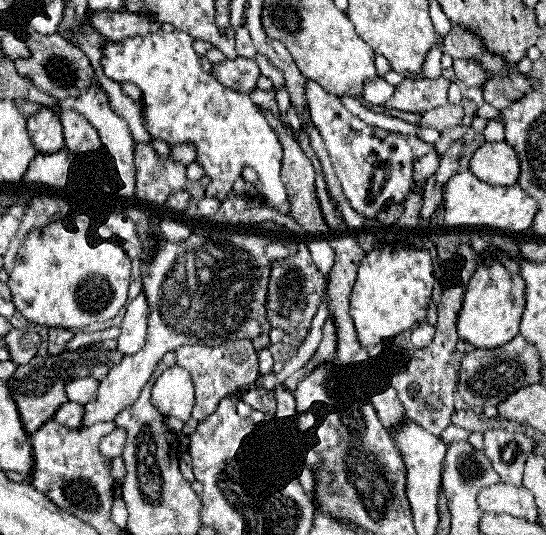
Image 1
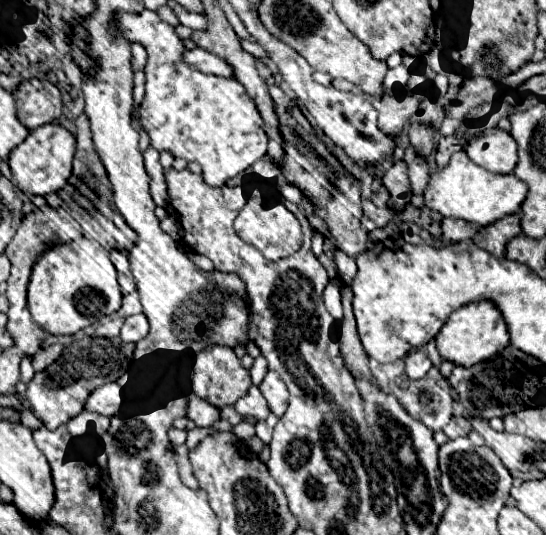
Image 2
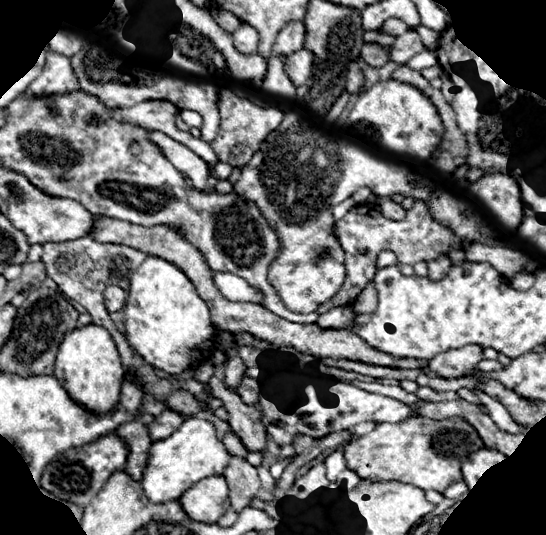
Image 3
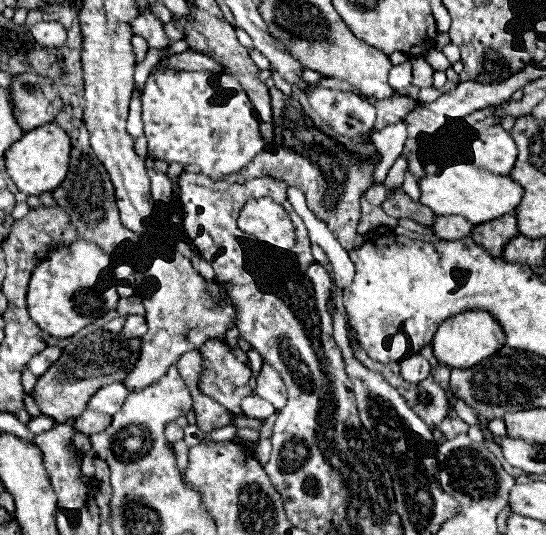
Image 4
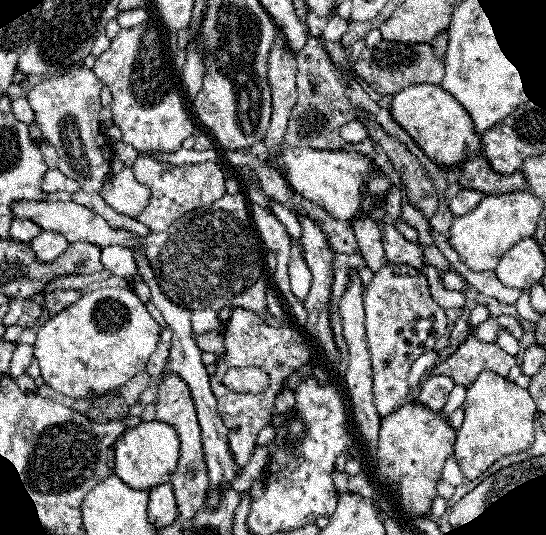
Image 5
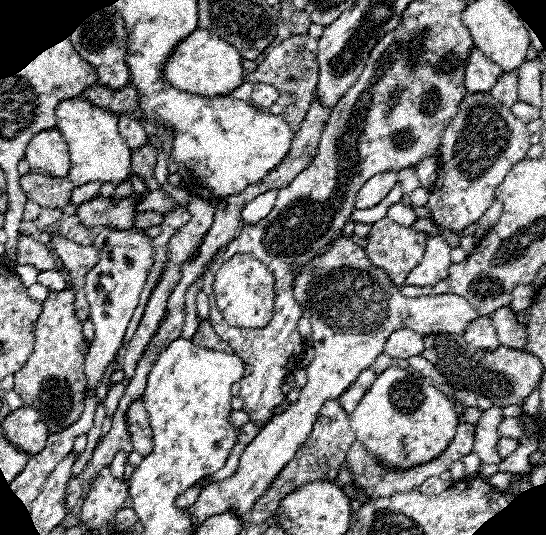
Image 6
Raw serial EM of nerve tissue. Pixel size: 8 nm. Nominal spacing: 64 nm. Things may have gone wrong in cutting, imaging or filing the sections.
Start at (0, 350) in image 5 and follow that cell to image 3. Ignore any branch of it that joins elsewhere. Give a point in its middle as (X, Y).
(401, 48)

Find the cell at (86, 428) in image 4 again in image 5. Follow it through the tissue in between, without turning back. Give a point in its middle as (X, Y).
(25, 229)

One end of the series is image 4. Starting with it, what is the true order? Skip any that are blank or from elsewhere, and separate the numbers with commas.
4, 2, 6, 3, 1, 5

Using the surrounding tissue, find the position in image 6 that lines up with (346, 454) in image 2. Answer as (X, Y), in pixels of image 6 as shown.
(383, 100)

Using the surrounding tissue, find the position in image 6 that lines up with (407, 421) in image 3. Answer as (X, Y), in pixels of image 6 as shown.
(84, 362)

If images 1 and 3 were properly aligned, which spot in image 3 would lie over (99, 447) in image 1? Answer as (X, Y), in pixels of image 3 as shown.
(253, 29)

